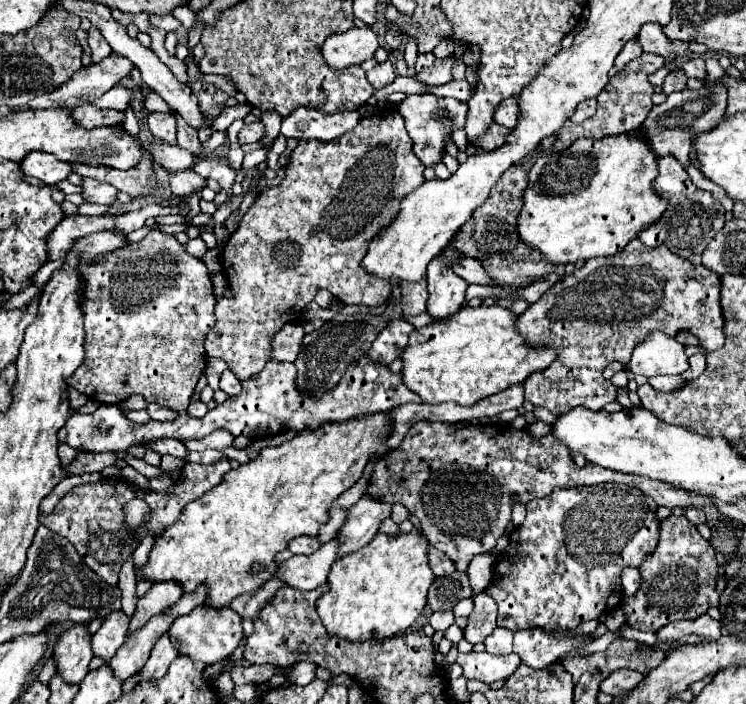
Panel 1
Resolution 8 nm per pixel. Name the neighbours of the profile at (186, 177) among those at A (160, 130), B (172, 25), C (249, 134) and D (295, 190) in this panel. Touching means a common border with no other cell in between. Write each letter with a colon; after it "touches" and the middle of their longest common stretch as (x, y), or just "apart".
A: apart
B: apart
C: apart
D: apart

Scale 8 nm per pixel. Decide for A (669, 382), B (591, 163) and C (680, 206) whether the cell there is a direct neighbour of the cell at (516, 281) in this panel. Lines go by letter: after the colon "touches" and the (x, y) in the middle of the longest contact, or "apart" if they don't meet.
A: apart
B: touches (518, 230)
C: apart

